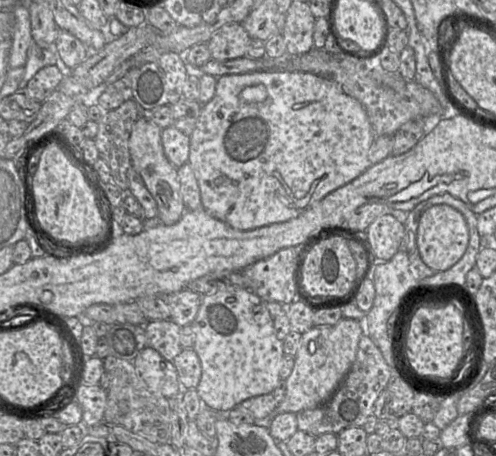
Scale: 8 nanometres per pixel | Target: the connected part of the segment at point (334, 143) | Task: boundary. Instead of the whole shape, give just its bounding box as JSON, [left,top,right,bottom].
[188,70,375,231]

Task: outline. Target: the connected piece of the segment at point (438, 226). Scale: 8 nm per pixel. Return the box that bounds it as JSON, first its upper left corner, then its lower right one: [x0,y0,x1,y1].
[416,205,469,272]

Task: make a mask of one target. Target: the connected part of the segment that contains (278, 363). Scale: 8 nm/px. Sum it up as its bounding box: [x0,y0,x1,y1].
[191,286,283,413]

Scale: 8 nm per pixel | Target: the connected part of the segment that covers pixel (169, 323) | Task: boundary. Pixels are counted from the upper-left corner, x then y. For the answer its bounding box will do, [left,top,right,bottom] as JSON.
[144,319,182,362]

